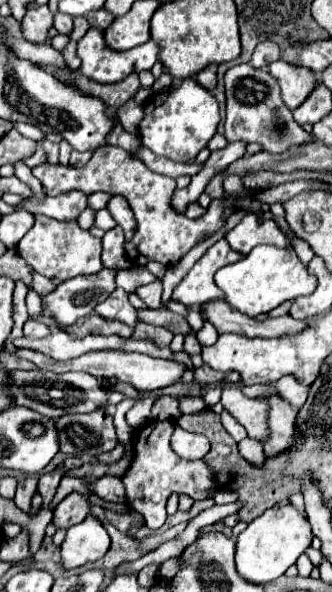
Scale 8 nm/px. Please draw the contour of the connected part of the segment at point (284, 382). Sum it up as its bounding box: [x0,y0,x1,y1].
[273,376,309,408]

